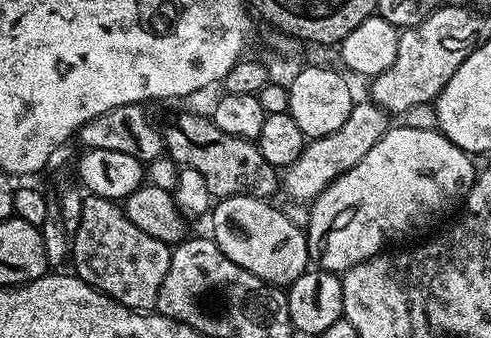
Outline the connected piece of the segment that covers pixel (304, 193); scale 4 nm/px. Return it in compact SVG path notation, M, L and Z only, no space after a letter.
M369 99L359 100L352 107L348 120L338 130L332 131L332 135L313 138L302 148L300 159L285 166L284 176L280 181L284 193L286 189L287 195L294 201L313 202L314 198L319 197L337 177L344 175L344 171L356 167L356 163L360 163L360 159L364 159L364 155L368 155L368 151L376 147L376 143L387 131L386 120L386 110Z

